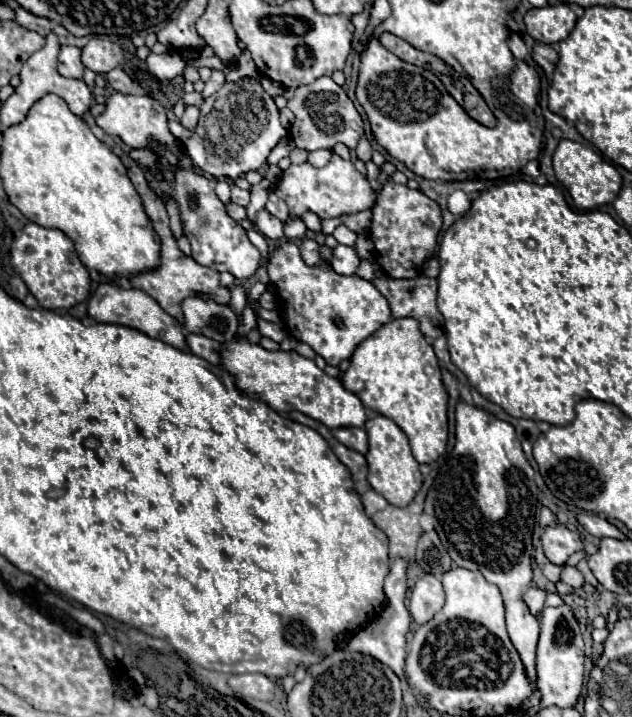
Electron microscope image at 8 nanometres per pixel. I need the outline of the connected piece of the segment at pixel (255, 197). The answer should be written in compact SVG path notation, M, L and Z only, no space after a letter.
M263 179L261 183L251 187L251 203L247 205L247 219L251 223L255 223L255 219L257 219L255 215L265 207L265 201L267 201L267 195L271 193L271 189L273 189L273 185L267 179Z

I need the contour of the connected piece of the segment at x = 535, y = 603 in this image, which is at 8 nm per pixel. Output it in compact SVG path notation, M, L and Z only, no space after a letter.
M529 587L529 589L525 591L525 601L527 601L527 605L529 605L529 609L531 609L533 615L543 609L545 597L547 597L547 593L541 591L541 589L537 589L537 587Z

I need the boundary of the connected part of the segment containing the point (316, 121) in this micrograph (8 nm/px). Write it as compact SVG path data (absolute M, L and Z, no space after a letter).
M319 77L313 83L295 89L295 95L287 103L287 107L295 113L295 121L289 129L289 137L301 149L307 151L333 149L335 143L343 143L349 149L355 149L357 141L363 135L363 119L359 111L343 91L343 87L339 87L331 77Z

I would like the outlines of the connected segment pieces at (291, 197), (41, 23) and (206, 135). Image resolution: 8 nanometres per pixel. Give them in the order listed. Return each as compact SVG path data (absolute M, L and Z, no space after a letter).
M333 155L333 159L325 167L313 167L307 161L301 165L291 165L287 171L283 171L279 183L275 185L275 193L289 207L287 221L301 219L307 211L313 211L321 219L333 219L373 209L373 205L377 203L377 191L367 181L367 177L359 173L351 161L345 161L339 155Z
M17 7L15 9L15 15L17 15L17 23L23 25L25 29L31 29L31 31L37 31L41 35L47 35L51 33L51 21L45 19L45 17L39 17L39 15L33 15L29 11L25 11L23 7Z
M245 77L241 83L225 83L201 105L199 125L187 139L185 149L195 167L213 177L237 179L247 171L265 165L271 149L287 135L279 123L279 109L273 97L263 89L257 77Z

